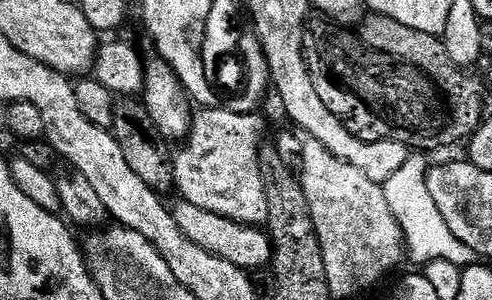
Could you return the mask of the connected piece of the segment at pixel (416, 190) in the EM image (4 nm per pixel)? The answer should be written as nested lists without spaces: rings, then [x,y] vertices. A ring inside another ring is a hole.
[[[412,155],[382,185],[384,199],[388,199],[388,207],[392,207],[392,215],[396,215],[396,223],[402,228],[404,253],[407,258],[415,261],[415,266],[424,267],[429,261],[448,259],[448,263],[456,263],[463,267],[475,264],[476,255],[468,247],[468,243],[460,243],[448,223],[444,223],[444,215],[440,215],[440,207],[436,207],[432,195],[428,192],[428,164],[422,155]]]

